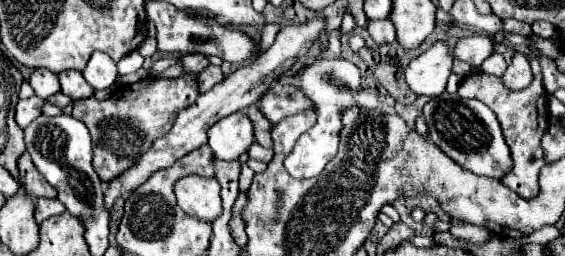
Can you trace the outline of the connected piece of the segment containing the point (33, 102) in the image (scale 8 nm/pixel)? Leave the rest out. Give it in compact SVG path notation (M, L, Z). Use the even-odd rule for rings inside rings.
M32 96L28 100L20 100L16 104L16 122L18 122L18 126L26 128L26 124L36 120L40 116L42 104L44 104L44 100L38 98L38 96Z

